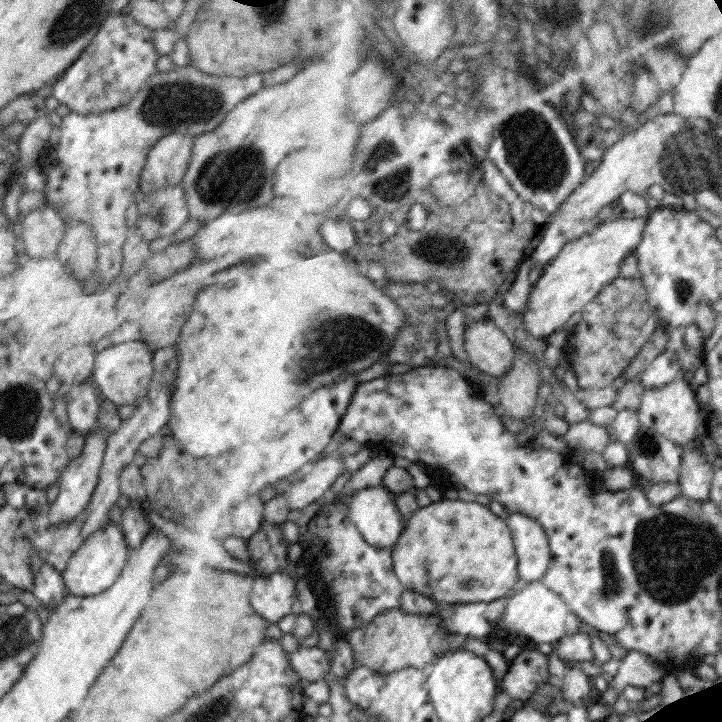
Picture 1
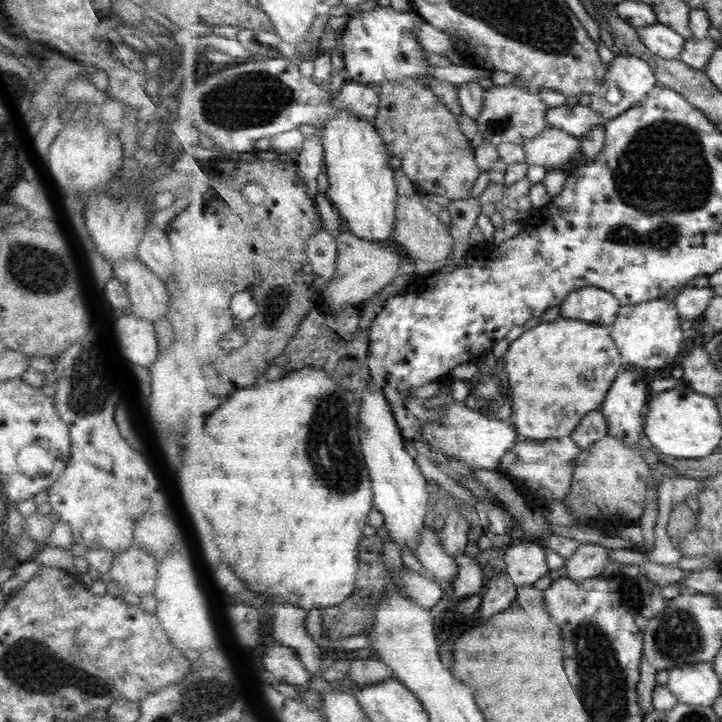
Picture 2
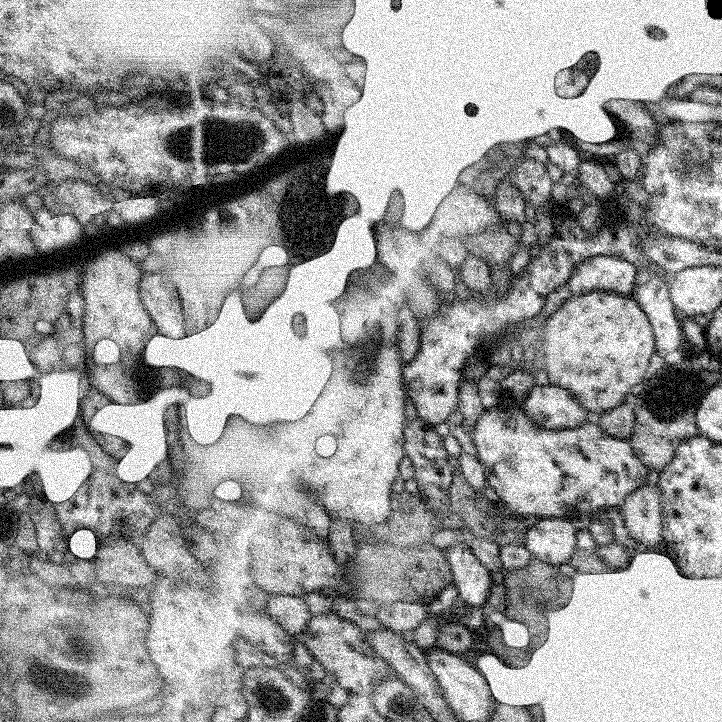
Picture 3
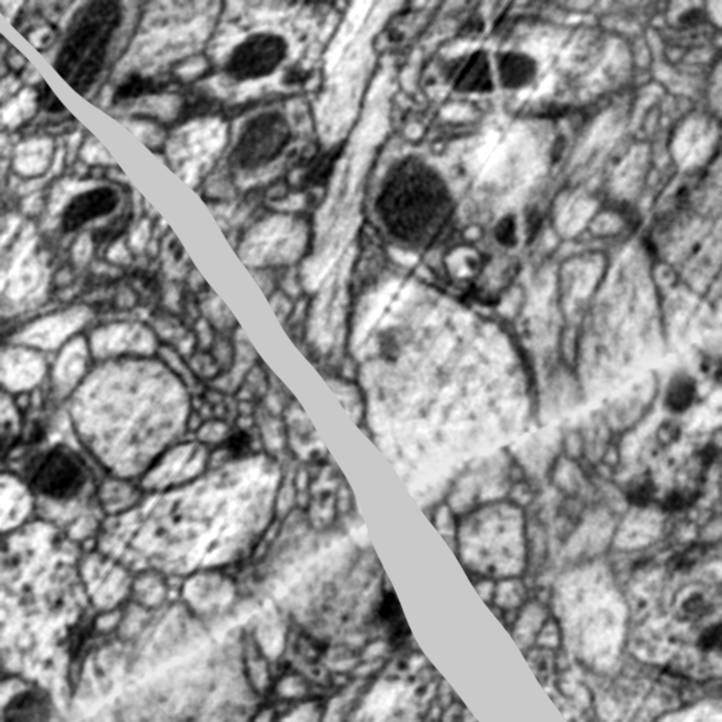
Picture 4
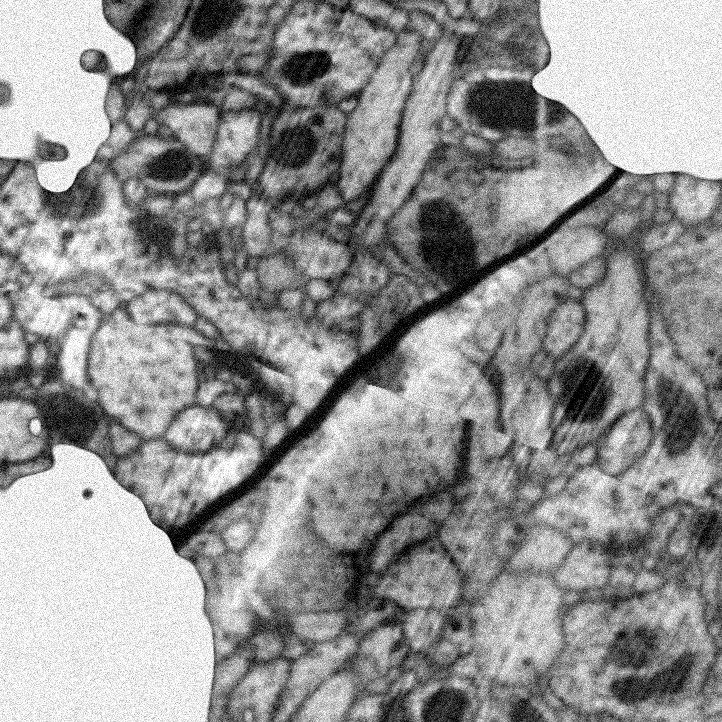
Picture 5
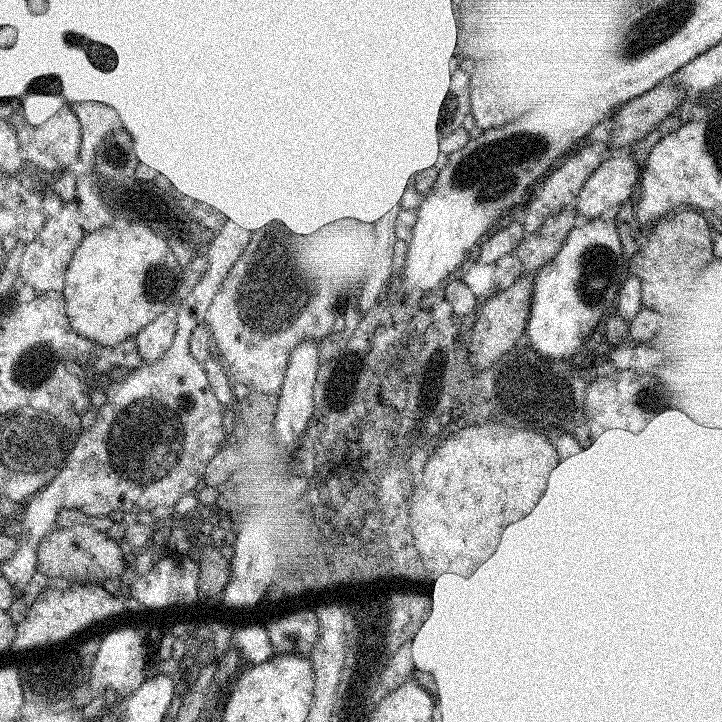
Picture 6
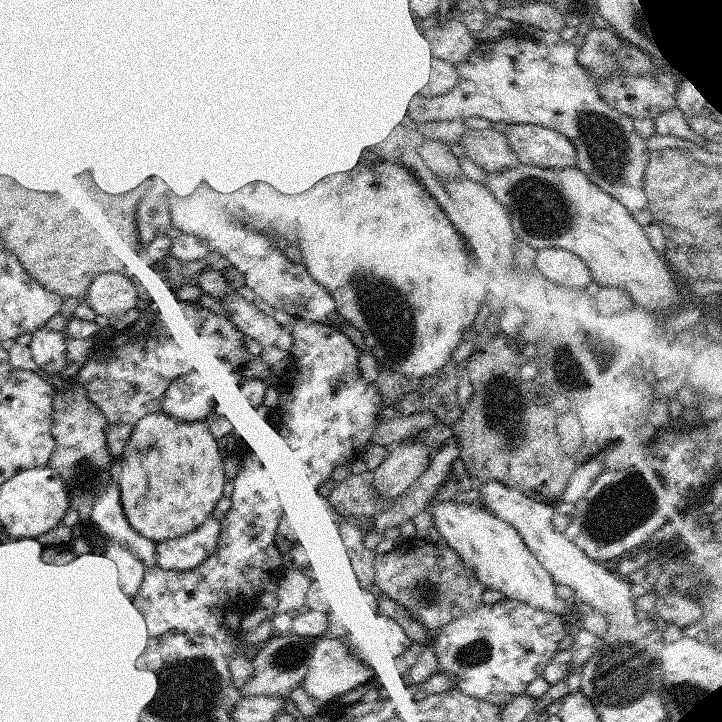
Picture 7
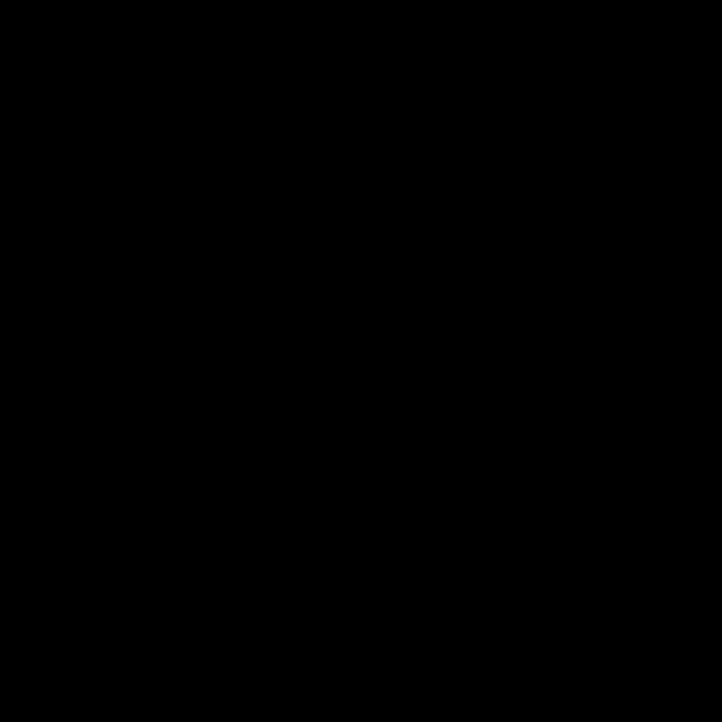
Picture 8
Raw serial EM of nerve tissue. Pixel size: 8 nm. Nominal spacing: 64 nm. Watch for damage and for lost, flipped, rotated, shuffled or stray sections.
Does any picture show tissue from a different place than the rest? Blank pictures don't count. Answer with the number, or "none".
6

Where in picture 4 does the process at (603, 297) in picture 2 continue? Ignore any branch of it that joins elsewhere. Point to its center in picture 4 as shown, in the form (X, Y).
(105, 341)

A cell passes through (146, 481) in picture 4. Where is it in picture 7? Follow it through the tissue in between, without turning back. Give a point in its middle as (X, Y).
(190, 397)

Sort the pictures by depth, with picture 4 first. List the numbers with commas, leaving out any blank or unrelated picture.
4, 3, 5, 7, 1, 2

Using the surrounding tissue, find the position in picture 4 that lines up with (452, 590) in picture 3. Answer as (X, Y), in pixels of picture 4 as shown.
(296, 636)

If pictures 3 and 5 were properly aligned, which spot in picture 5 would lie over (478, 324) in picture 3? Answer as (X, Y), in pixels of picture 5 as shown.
(291, 359)

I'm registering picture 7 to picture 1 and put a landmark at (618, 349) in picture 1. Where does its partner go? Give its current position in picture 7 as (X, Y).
(413, 592)

